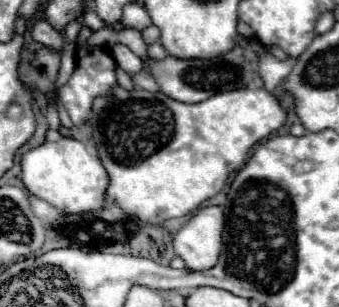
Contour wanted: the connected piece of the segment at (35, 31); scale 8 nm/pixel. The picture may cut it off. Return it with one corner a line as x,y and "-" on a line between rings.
35,21
33,25
31,25
31,37
33,37
33,41
37,41
37,43
43,43
43,45
49,45
49,47
53,47
53,49
57,49
57,51
61,51
61,47
63,47
63,33
57,33
47,21

